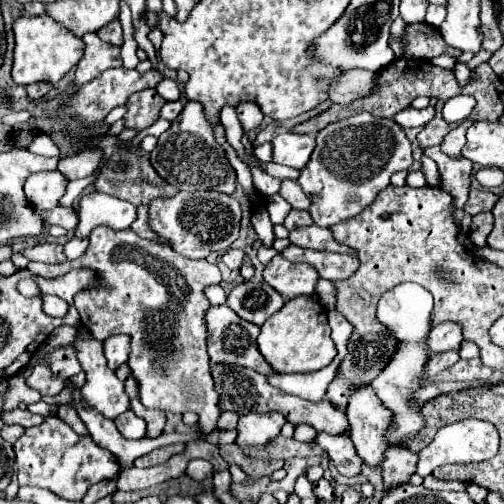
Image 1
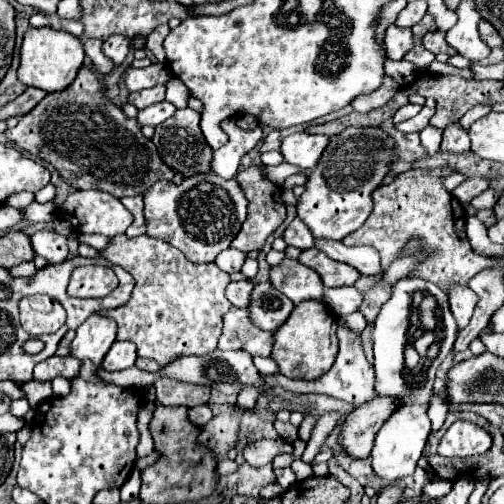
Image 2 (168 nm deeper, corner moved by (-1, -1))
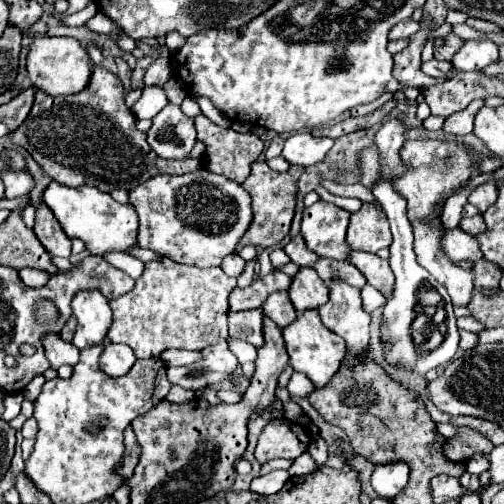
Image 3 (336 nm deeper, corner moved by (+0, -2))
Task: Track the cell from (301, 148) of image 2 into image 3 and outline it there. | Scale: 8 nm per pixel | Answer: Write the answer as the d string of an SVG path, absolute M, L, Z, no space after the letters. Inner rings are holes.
M297 133L285 141L283 157L291 165L311 167L323 161L323 157L331 147L333 147L333 139L329 137L313 137L311 133Z

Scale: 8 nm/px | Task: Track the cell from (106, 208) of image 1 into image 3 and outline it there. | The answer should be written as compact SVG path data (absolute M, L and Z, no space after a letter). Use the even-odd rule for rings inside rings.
M51 181L43 191L43 201L51 207L59 219L63 231L71 239L83 239L91 255L105 255L111 251L129 253L137 245L137 211L133 205L123 205L111 199L109 193L101 193L95 187L67 187Z

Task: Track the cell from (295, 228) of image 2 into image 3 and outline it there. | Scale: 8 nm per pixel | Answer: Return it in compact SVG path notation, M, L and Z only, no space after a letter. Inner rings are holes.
M301 235L293 237L287 247L285 247L285 253L291 257L291 261L299 267L313 267L313 263L317 261L317 255L313 255L307 245L305 245L305 239Z

